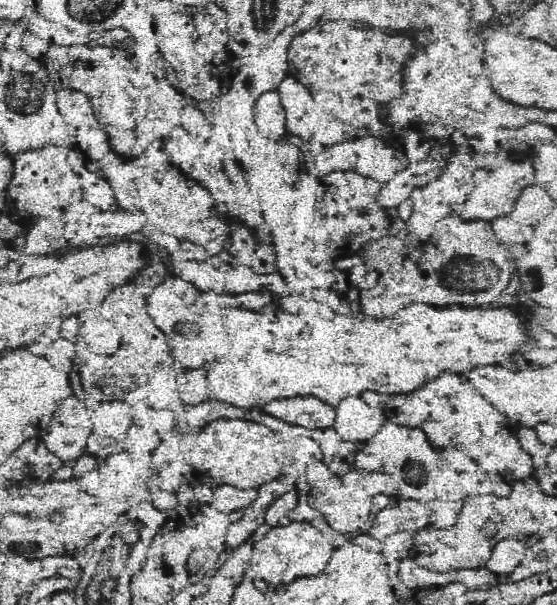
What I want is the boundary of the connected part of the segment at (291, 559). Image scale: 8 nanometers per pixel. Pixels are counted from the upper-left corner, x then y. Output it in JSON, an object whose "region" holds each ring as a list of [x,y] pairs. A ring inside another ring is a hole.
{"region":[[[292,521],[288,525],[272,527],[262,539],[254,543],[254,559],[252,559],[252,573],[270,583],[292,583],[304,575],[320,575],[334,553],[328,539],[310,523]]]}

